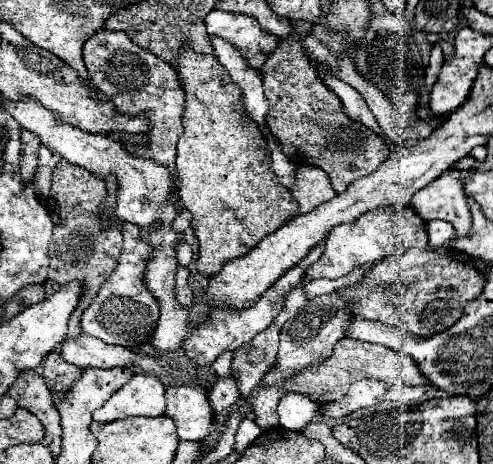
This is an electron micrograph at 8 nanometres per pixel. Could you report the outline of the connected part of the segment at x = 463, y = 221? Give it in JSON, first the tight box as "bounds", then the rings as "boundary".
{"bounds":[412,172,470,236],"boundary":[[[444,172],[436,182],[430,182],[424,190],[416,192],[412,198],[412,208],[424,218],[448,220],[458,236],[470,230],[470,210],[464,200],[462,172]]]}

